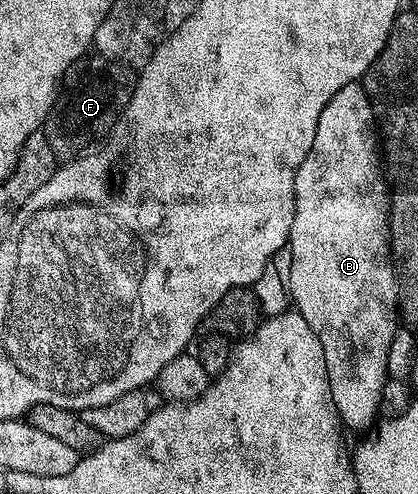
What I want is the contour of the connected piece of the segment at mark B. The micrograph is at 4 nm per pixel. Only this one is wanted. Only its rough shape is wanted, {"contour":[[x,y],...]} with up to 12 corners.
{"contour":[[360,81],[295,176],[289,297],[346,431],[399,328],[387,179]]}

